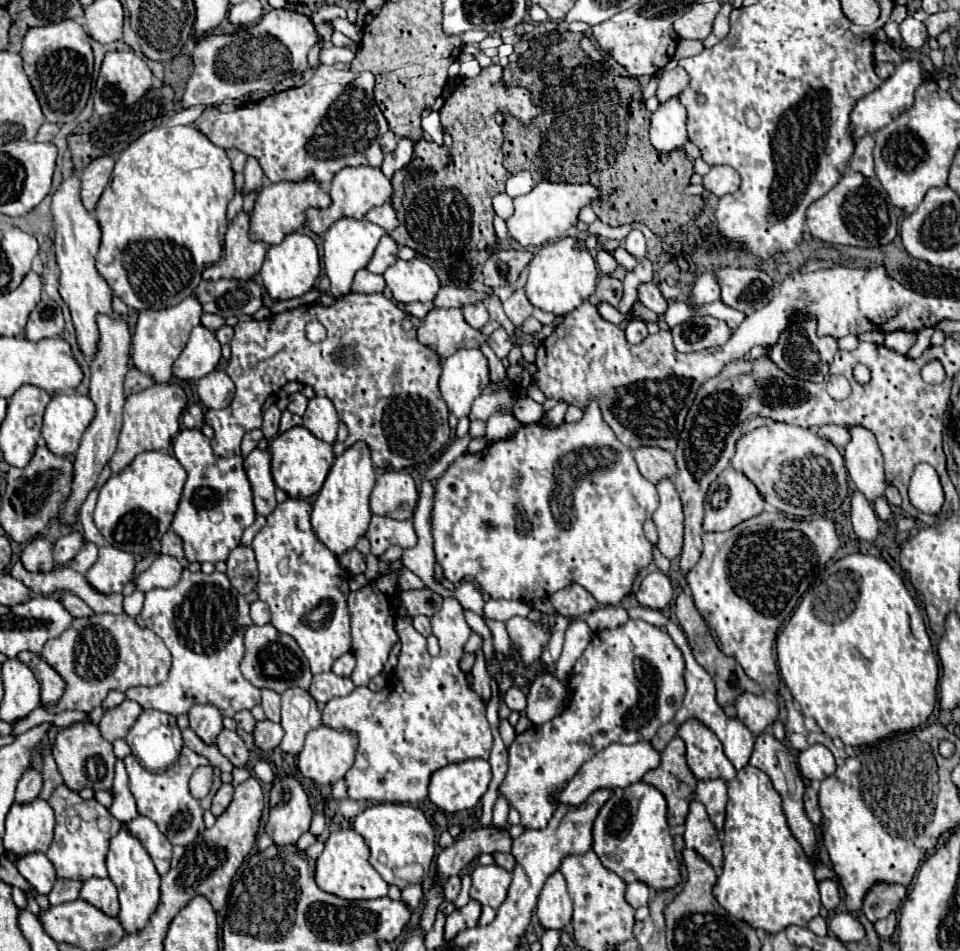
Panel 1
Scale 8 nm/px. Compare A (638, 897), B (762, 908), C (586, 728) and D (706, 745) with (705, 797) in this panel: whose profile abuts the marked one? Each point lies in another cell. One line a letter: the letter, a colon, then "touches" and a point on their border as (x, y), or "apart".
A: apart
B: touches (725, 806)
C: apart
D: touches (712, 778)

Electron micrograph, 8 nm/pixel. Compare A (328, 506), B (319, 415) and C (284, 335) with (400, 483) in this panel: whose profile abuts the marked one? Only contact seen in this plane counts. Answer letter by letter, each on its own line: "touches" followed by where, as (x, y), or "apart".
A: touches (370, 494)
B: apart
C: touches (393, 469)

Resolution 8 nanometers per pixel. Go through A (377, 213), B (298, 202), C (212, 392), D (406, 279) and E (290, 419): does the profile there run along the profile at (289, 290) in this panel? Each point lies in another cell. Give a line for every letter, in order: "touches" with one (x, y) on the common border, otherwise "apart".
A: apart
B: touches (283, 239)
C: apart
D: apart
E: apart

